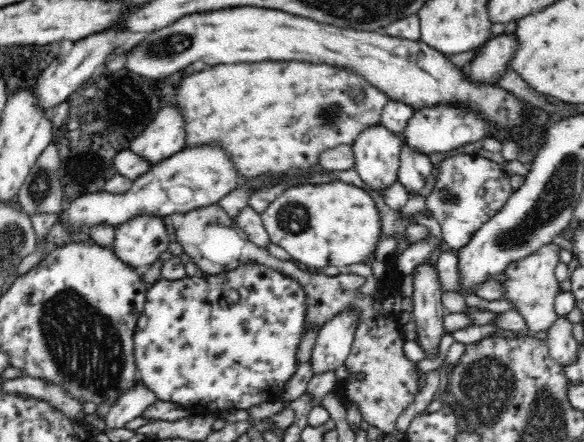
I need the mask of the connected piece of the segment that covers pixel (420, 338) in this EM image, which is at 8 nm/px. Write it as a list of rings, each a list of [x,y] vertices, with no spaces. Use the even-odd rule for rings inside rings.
[[[429,262],[419,265],[414,271],[413,320],[416,323],[416,339],[424,358],[439,357],[440,340],[446,334],[444,318],[448,313],[442,304],[443,290],[438,272]]]

